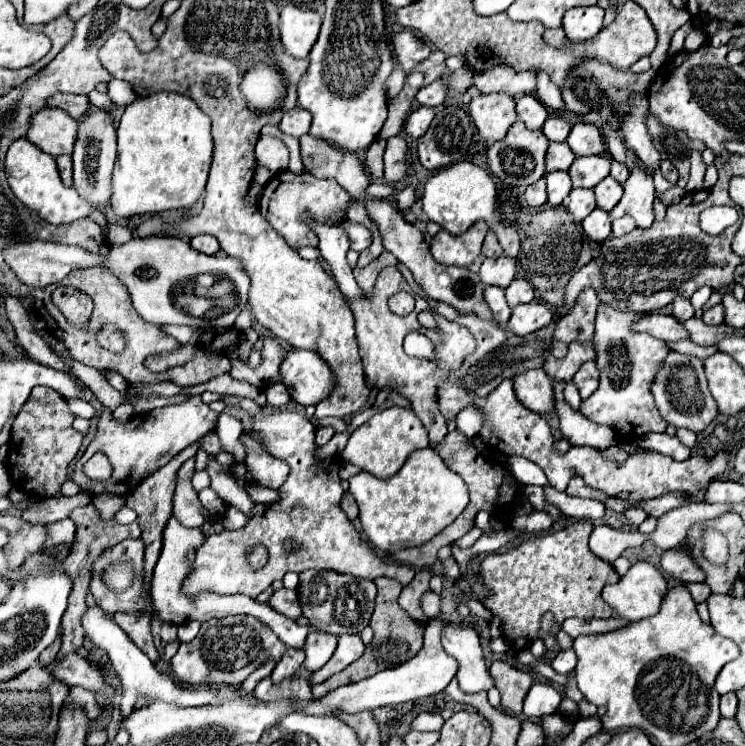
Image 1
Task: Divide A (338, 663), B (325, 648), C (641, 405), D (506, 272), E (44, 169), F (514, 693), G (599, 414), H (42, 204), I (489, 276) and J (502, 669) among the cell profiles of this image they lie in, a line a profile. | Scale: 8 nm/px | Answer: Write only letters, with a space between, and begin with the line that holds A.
A
B
C G
D I
E H
F J

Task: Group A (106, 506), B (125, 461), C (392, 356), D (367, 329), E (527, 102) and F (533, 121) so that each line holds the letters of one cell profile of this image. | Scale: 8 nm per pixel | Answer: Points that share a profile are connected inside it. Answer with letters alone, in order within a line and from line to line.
A
B
C D
E F

